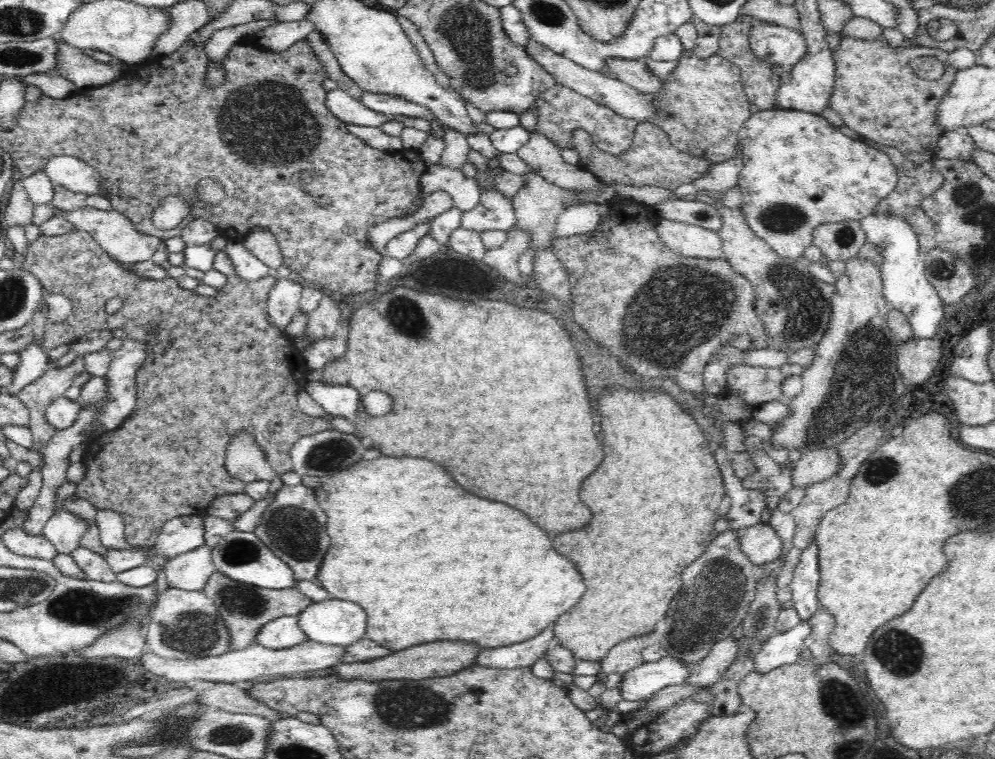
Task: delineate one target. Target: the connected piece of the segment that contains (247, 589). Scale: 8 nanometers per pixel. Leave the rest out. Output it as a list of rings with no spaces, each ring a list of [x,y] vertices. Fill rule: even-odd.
[[[218,569],[209,576],[202,591],[213,600],[218,612],[222,615],[222,619],[224,619],[224,624],[230,631],[230,637],[232,637],[230,651],[242,650],[250,644],[254,644],[257,632],[267,622],[276,620],[281,616],[298,616],[304,608],[314,604],[295,586],[280,590],[260,588],[259,586],[232,580]]]

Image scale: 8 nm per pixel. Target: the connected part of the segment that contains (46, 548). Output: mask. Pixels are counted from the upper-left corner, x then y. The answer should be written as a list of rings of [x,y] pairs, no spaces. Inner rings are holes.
[[[24,527],[6,530],[1,536],[8,550],[20,556],[32,557],[44,560],[53,560],[58,554],[55,546],[42,535],[30,535],[24,531]]]

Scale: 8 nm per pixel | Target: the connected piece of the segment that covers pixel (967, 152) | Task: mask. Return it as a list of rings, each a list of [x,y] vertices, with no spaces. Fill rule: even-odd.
[[[948,131],[940,135],[936,147],[936,158],[944,160],[972,161],[972,152],[978,146],[965,131]]]

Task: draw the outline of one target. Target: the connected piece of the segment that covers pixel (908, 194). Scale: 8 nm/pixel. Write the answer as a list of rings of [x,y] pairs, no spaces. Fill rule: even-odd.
[[[865,139],[864,141],[875,149],[884,150],[884,152],[886,152],[890,157],[890,160],[894,163],[894,166],[896,166],[899,175],[899,181],[897,182],[896,189],[891,193],[888,193],[888,196],[885,196],[879,202],[879,204],[874,208],[874,213],[878,213],[878,215],[881,215],[882,213],[892,213],[892,215],[898,215],[898,217],[906,219],[918,235],[918,248],[924,256],[929,250],[936,247],[937,244],[935,239],[936,229],[934,229],[934,223],[924,212],[921,204],[922,200],[924,200],[926,196],[930,196],[930,194],[936,192],[936,190],[942,186],[944,182],[944,175],[942,175],[942,173],[933,166],[933,162],[915,164],[898,148],[877,144],[872,139]]]

